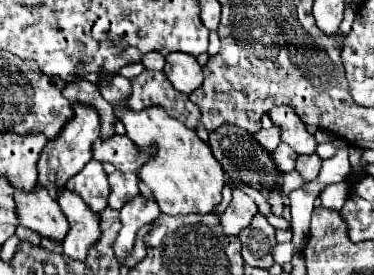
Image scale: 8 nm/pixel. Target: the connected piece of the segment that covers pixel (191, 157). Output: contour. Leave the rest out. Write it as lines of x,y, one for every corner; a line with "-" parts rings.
117,75
110,82
99,83
98,88
102,97
115,107
117,119
127,129
127,137
133,139
133,143
139,145
139,149
145,151
149,149
149,145
153,143
157,145
157,155
139,169
139,177
153,191
153,197
159,203
161,213
167,215
213,213
223,199
221,191
225,185
225,171
213,157
209,145
205,145
197,137
197,133
189,131
181,121
175,121
173,117
169,119
169,115
159,107
149,107
139,113
127,111
127,99
131,94
131,82
127,78

